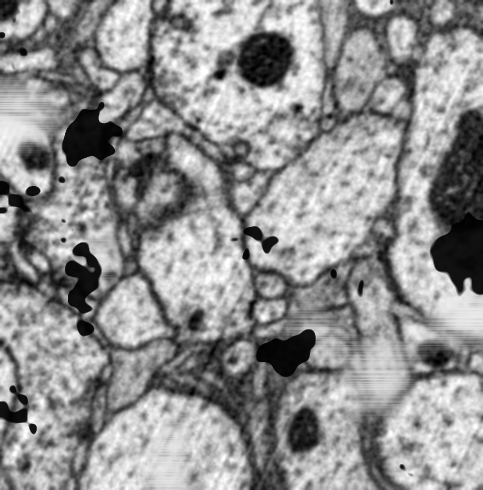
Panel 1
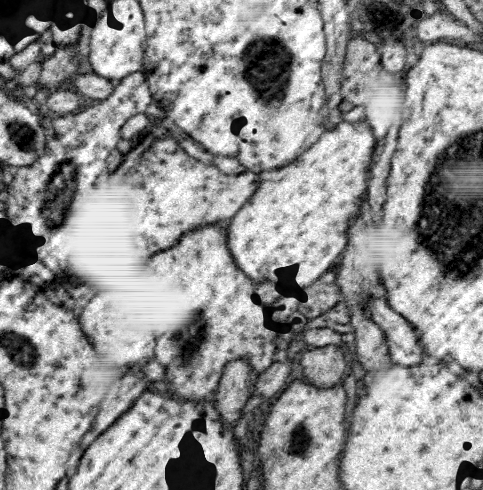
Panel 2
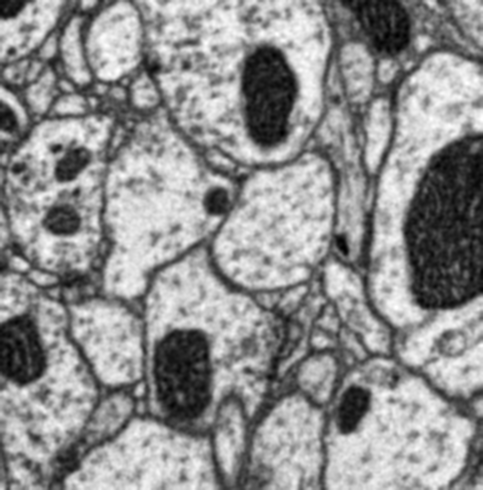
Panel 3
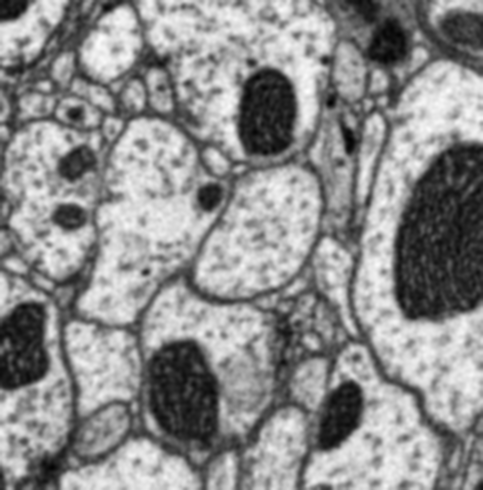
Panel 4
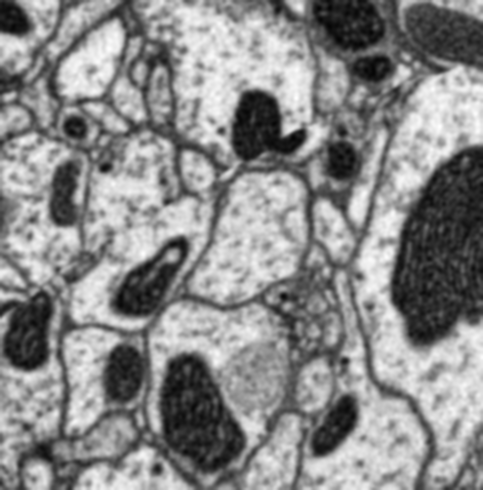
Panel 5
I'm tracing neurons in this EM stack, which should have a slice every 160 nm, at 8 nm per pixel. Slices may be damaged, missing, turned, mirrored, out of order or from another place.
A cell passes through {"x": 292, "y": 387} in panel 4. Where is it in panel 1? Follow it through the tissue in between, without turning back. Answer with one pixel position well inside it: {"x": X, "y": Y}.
{"x": 330, "y": 352}

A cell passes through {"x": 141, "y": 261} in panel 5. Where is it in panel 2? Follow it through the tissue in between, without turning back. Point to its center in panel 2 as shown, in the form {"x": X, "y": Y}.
{"x": 159, "y": 193}

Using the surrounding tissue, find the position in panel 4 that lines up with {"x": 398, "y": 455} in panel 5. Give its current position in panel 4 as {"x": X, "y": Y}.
{"x": 387, "y": 461}

